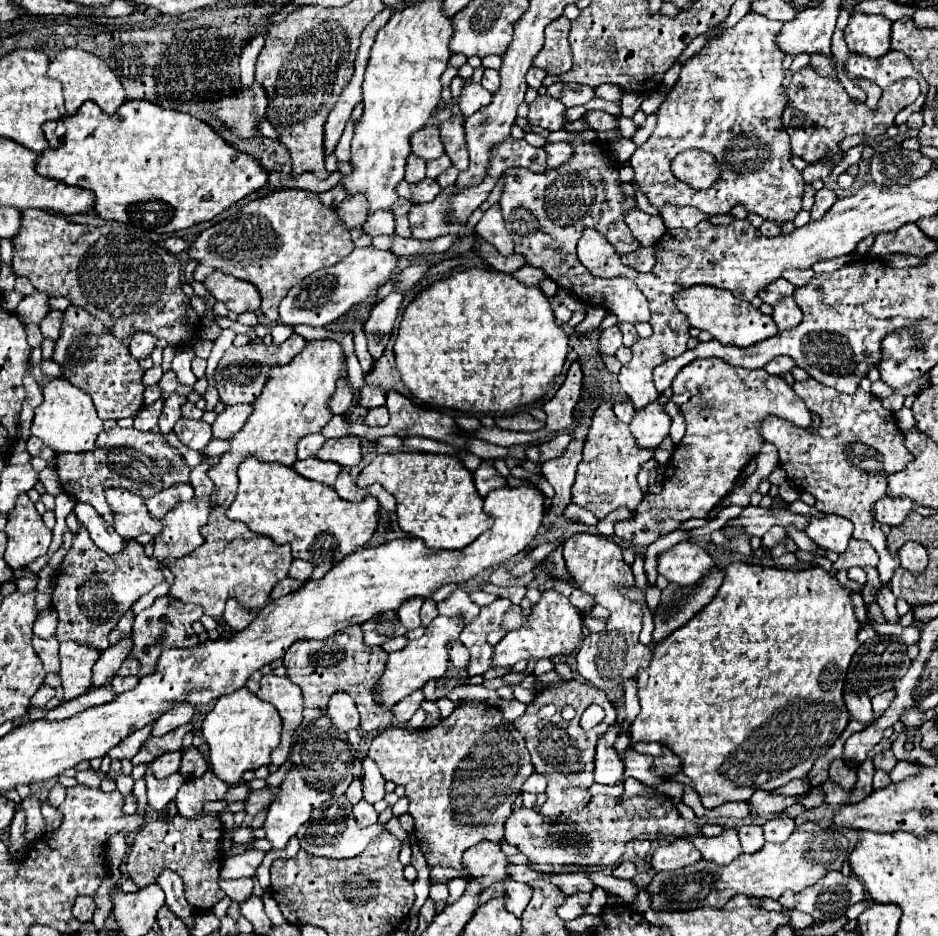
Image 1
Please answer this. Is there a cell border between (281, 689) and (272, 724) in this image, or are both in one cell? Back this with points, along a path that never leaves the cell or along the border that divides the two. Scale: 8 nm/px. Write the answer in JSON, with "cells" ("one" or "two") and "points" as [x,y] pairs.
{"cells":"two","points":[[256,695],[262,701],[271,703],[278,710],[279,716],[283,721],[281,741],[278,748],[272,753],[271,763]]}

